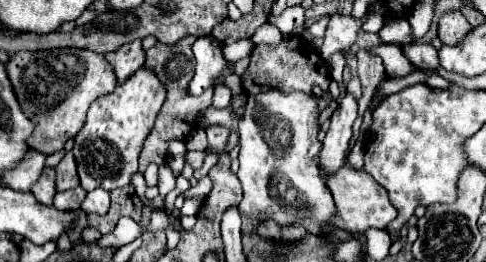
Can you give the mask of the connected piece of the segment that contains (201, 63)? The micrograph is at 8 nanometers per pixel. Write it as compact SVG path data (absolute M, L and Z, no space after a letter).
M202 36L192 46L196 67L194 76L189 84L188 92L200 95L206 88L214 88L216 84L224 84L232 74L232 62L224 58L222 42L212 36Z

